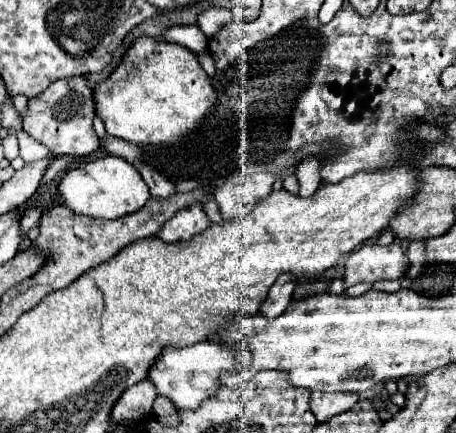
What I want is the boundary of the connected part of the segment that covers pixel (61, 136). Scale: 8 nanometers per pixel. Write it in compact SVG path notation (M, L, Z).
M73 76L53 82L43 94L31 98L23 114L23 130L37 142L45 144L53 156L89 156L99 148L99 138L93 132L95 118L95 92L87 76Z

